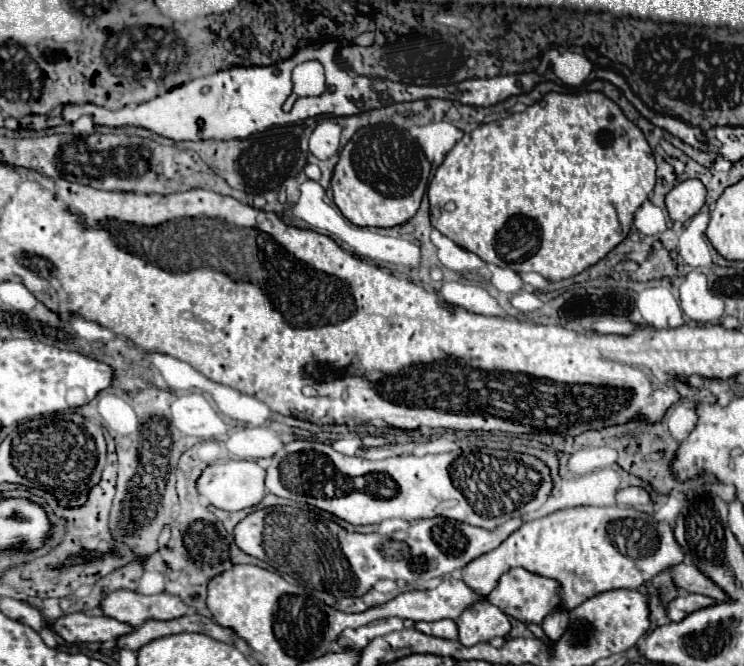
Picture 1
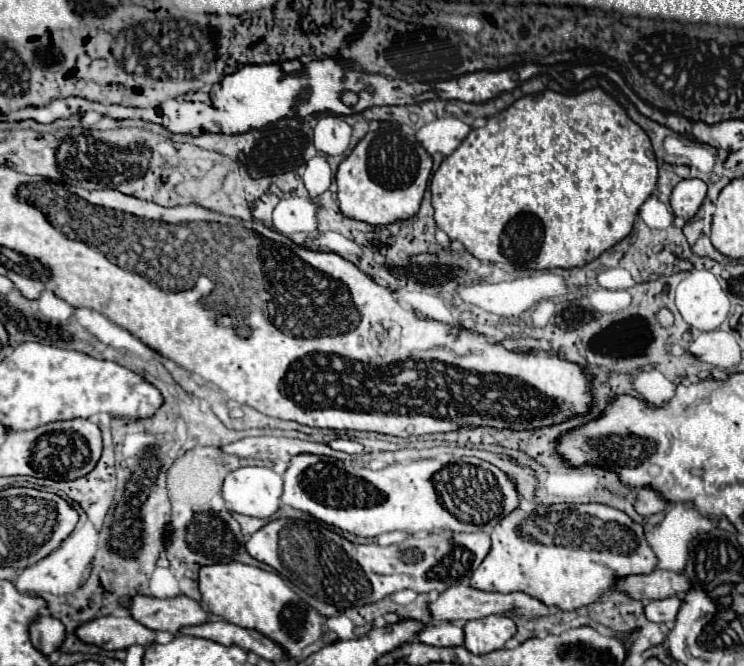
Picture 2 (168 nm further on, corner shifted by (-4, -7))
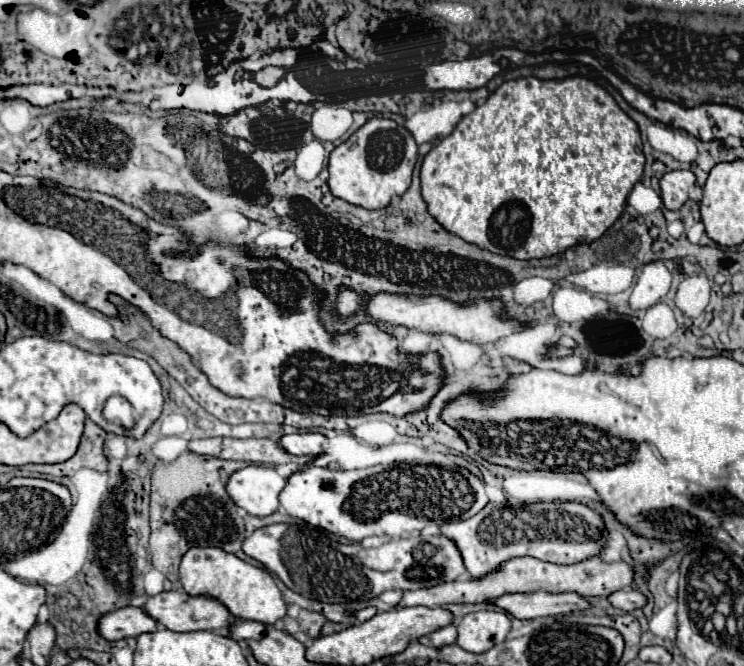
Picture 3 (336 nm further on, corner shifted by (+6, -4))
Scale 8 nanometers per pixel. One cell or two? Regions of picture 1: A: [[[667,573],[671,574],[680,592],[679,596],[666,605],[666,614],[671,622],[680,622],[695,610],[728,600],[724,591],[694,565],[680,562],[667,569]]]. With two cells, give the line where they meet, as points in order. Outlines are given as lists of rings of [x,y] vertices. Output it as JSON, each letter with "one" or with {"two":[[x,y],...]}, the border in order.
{"A":{"two":[[680,592],[701,593],[712,597],[717,602]]}}

